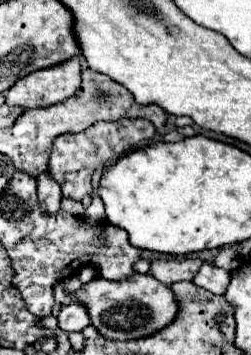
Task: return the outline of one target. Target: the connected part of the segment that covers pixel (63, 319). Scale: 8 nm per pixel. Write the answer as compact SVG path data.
M72 302L68 306L64 306L58 312L58 326L64 332L74 332L74 330L84 330L90 324L88 318L88 310L84 306L80 306L80 302Z

